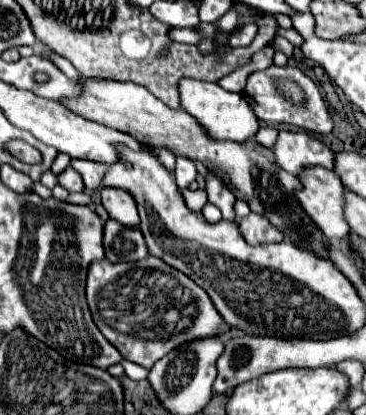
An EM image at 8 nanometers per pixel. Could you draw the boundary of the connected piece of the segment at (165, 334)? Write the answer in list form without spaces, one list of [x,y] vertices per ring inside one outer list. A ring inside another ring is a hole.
[[[153,255],[135,263],[93,261],[87,271],[85,295],[93,321],[105,339],[123,359],[145,369],[151,369],[155,361],[191,337],[209,337],[211,333],[225,335],[231,329],[199,285]]]

